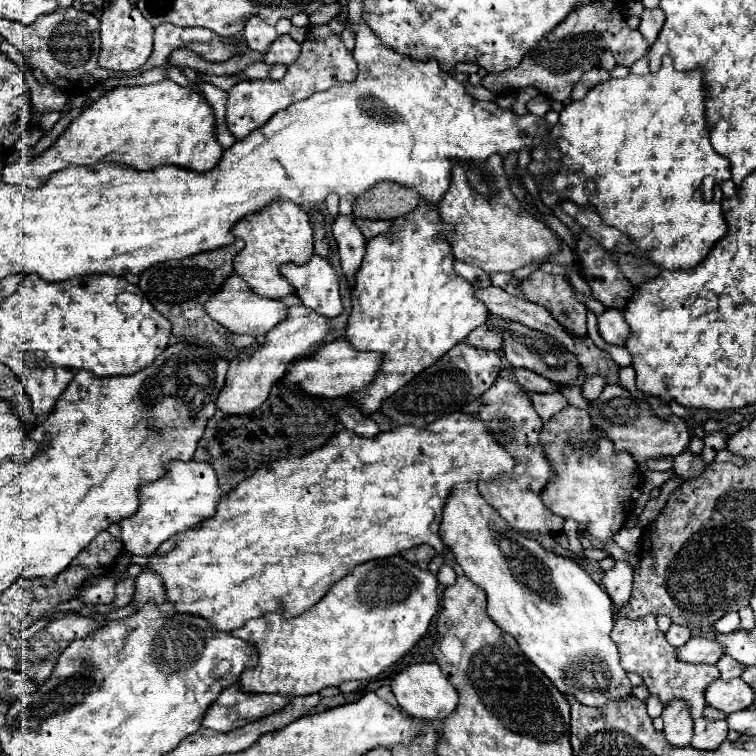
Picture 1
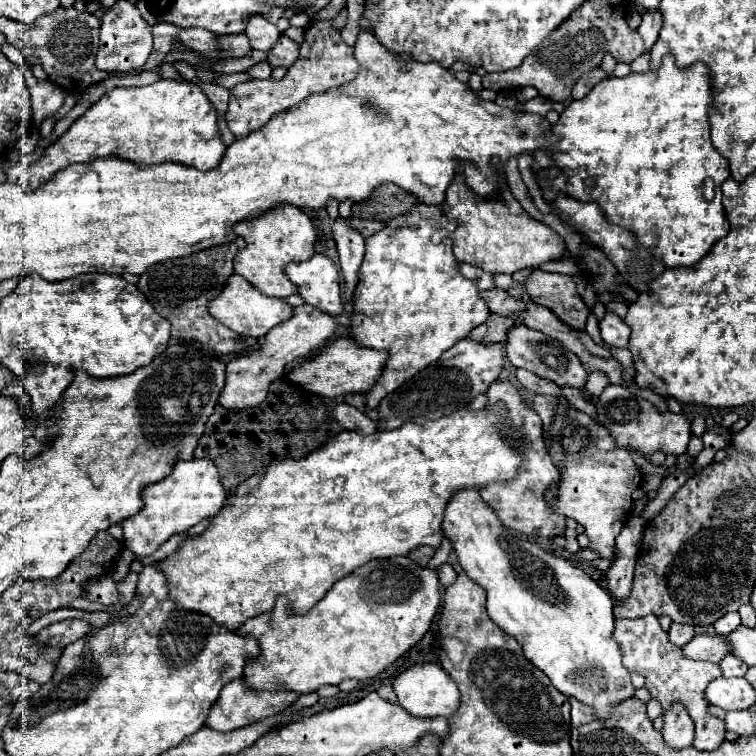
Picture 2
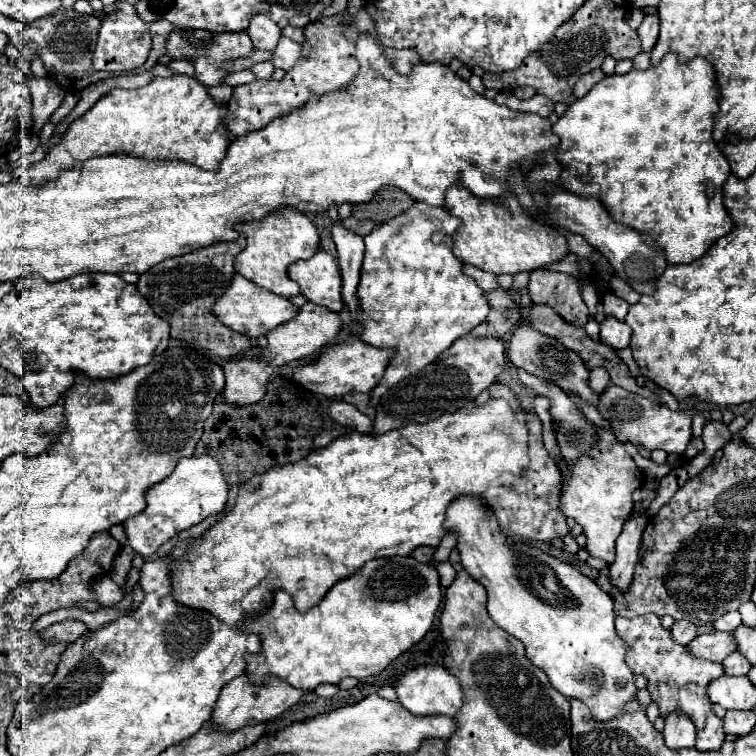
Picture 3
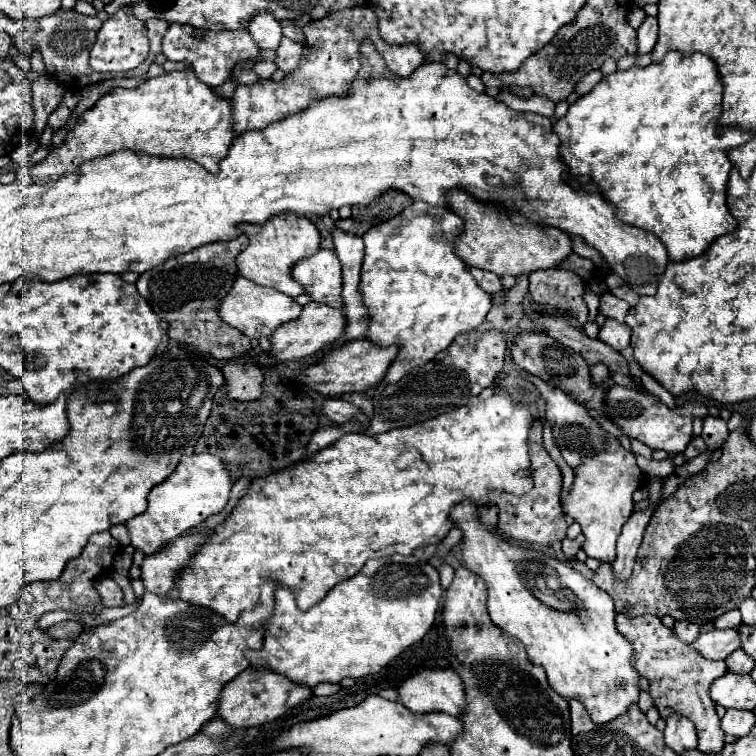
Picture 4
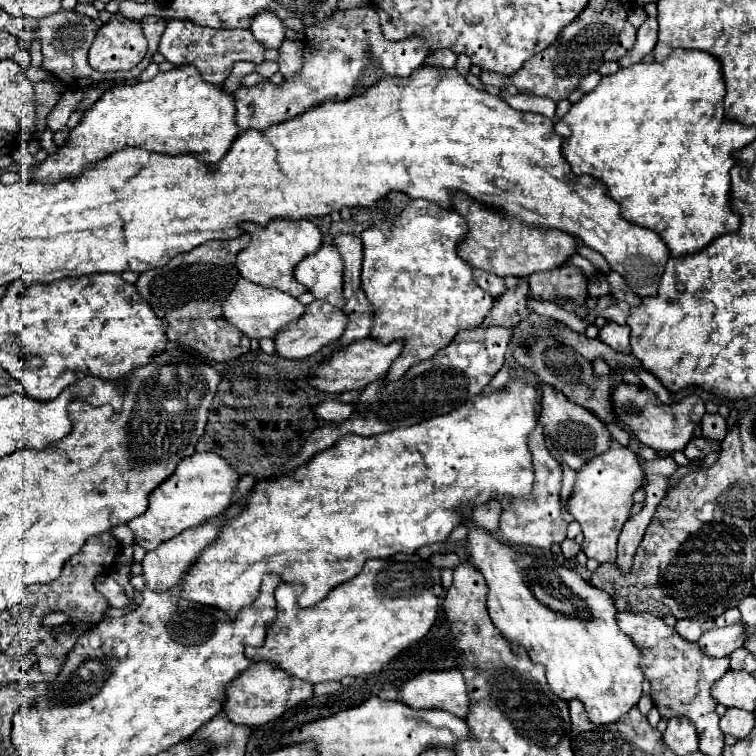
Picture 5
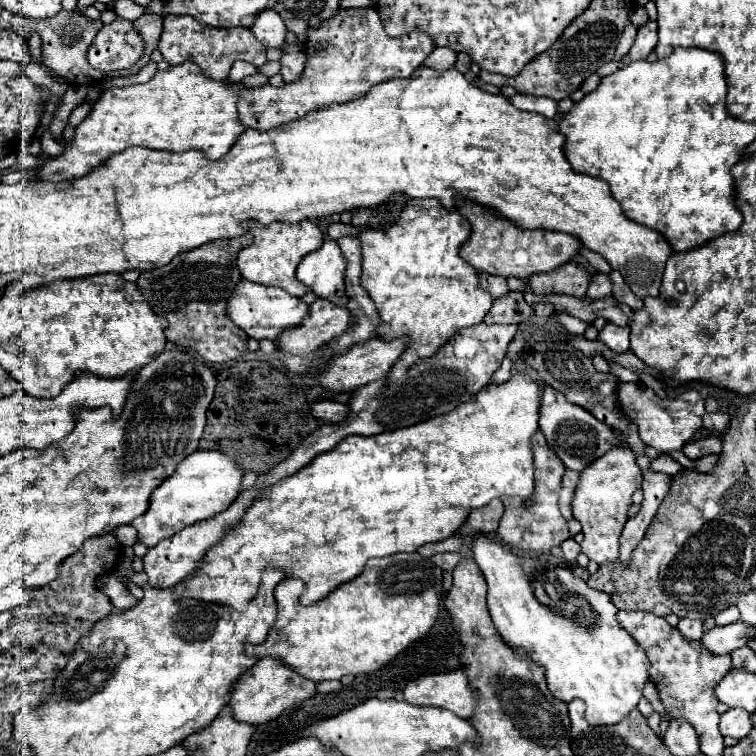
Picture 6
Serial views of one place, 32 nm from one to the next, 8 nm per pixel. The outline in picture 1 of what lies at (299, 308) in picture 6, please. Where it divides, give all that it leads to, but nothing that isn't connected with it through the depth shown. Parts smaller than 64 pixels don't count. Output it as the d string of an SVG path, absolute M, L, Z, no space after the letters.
M238 274L228 276L228 280L224 282L224 288L216 296L212 296L212 300L208 300L206 312L230 332L250 334L250 336L268 334L268 330L272 330L278 322L282 322L288 316L288 308L280 300L272 300L256 294Z

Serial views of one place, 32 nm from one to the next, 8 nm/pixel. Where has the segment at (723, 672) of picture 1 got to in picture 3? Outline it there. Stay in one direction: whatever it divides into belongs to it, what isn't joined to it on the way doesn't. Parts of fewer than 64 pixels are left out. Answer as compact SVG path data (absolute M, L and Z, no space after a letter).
M732 652L722 664L724 664L724 674L728 674L728 676L748 674L748 670L752 668L752 664L740 652Z

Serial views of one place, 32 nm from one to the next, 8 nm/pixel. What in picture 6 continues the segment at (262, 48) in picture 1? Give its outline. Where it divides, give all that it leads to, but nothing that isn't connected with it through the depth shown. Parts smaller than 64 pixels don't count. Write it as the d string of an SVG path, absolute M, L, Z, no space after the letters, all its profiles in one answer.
M264 10L260 16L256 16L256 22L252 24L254 36L266 46L266 48L280 48L286 42L286 24L274 10Z

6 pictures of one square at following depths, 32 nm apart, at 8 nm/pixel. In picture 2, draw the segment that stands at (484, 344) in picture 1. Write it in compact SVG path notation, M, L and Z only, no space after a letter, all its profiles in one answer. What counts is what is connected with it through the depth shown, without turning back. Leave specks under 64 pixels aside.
M491 312L484 324L480 324L478 328L470 332L470 338L480 340L480 342L504 342L506 332L512 326L512 320L514 320L512 316L500 316Z

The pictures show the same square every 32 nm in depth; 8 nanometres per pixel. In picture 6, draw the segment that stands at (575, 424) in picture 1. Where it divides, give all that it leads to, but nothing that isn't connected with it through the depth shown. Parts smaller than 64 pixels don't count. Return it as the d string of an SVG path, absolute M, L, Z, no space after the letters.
M612 448L596 462L592 462L582 474L572 500L572 514L582 524L584 540L582 552L598 562L616 562L620 556L620 536L622 528L628 520L628 506L632 504L632 494L642 486L640 468L636 468L636 460L630 448Z

